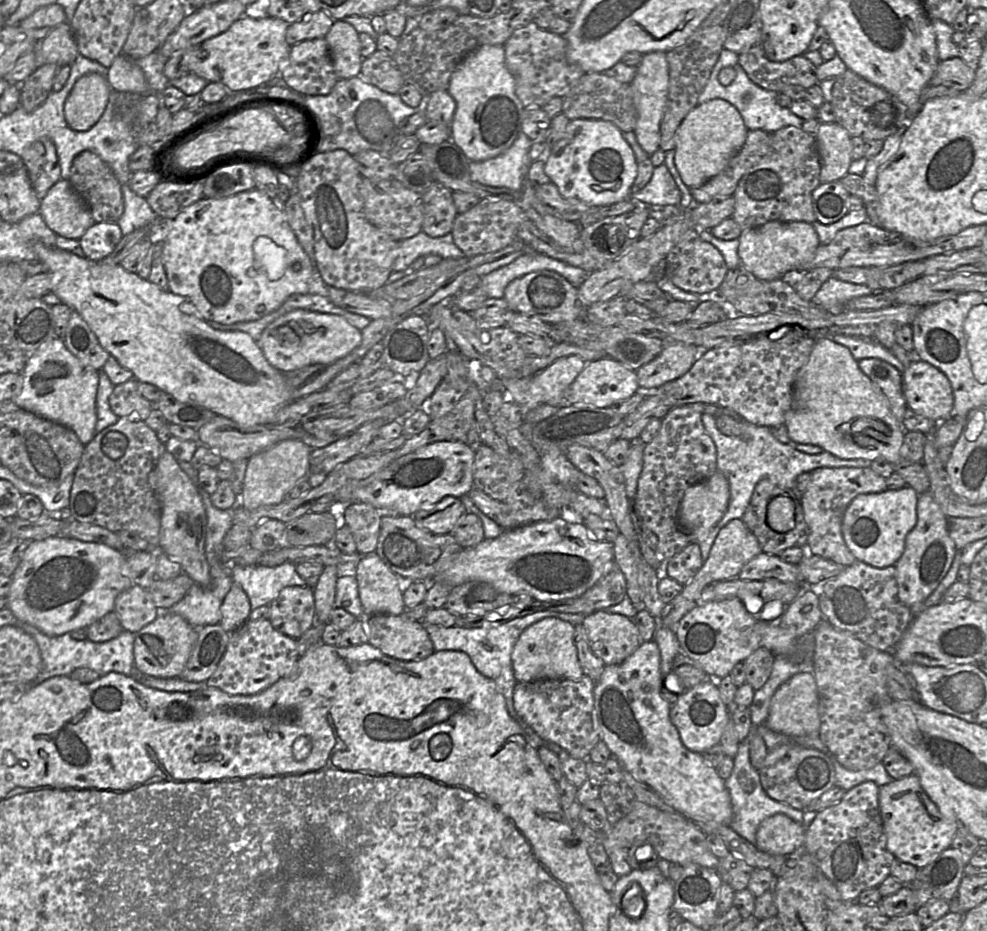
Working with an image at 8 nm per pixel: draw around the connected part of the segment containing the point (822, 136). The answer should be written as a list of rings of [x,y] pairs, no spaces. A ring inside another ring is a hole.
[[[837,122],[820,123],[816,140],[821,159],[821,184],[840,181],[853,161],[850,134]]]

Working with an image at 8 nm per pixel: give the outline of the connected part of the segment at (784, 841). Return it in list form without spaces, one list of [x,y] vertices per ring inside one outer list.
[[[775,814],[764,819],[756,833],[758,850],[787,856],[804,845],[806,828],[785,814]]]

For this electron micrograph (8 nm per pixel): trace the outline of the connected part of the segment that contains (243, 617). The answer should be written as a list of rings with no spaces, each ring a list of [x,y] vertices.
[[[233,584],[226,594],[221,607],[219,625],[227,632],[233,632],[249,620],[251,606],[240,586]]]

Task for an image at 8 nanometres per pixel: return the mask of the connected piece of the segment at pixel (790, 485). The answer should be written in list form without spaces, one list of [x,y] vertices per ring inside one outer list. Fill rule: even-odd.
[[[702,414],[702,423],[705,431],[712,439],[716,448],[717,471],[728,480],[730,499],[727,510],[722,519],[711,529],[708,536],[699,545],[702,559],[705,561],[720,530],[733,519],[742,519],[756,485],[763,479],[769,479],[780,489],[793,489],[800,497],[801,493],[795,486],[796,478],[802,473],[811,473],[818,468],[854,467],[866,468],[871,462],[865,459],[845,460],[822,451],[819,454],[806,454],[800,452],[788,444],[779,442],[772,434],[771,428],[757,426],[742,419],[739,420],[741,434],[729,437],[721,433],[716,425],[716,417],[711,414]]]

